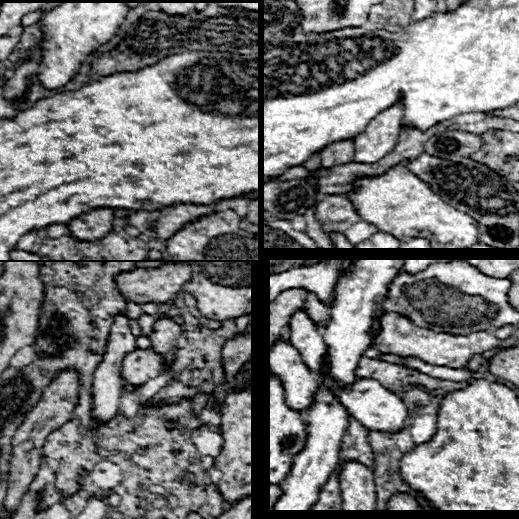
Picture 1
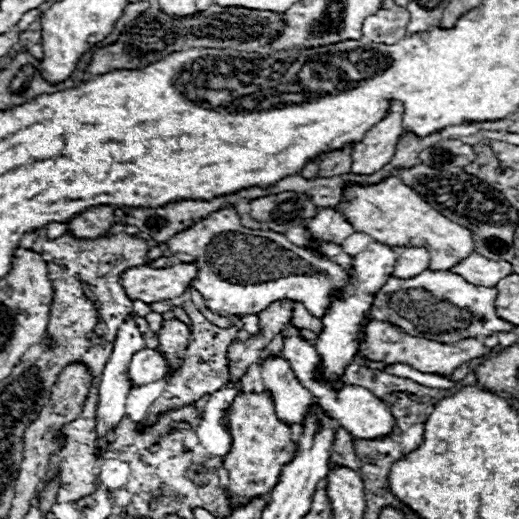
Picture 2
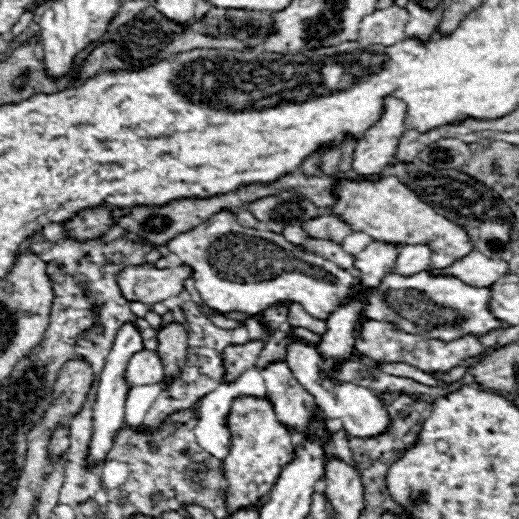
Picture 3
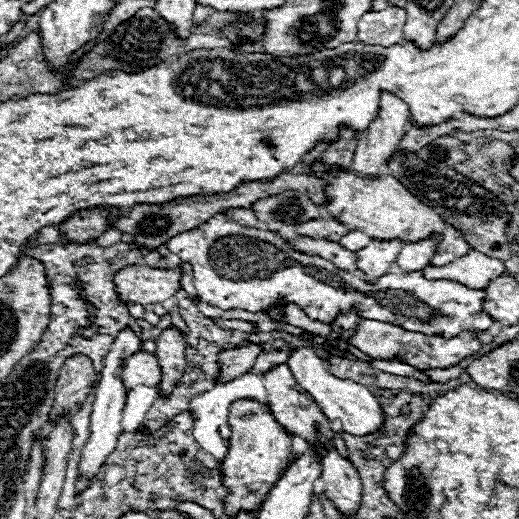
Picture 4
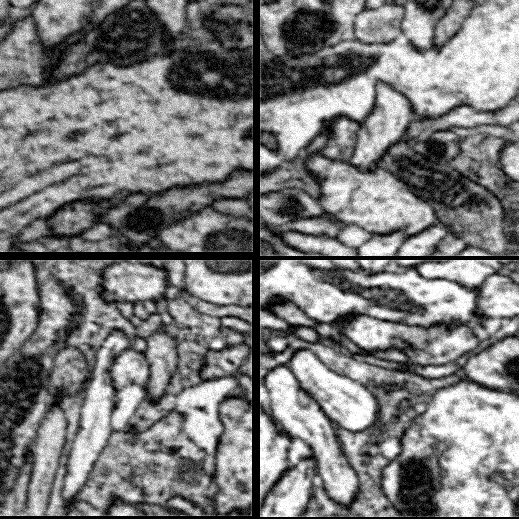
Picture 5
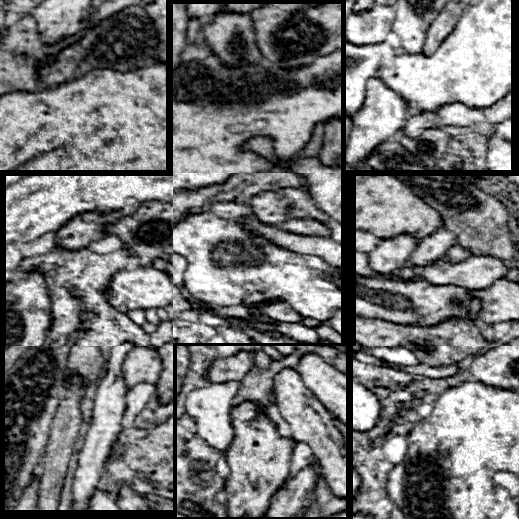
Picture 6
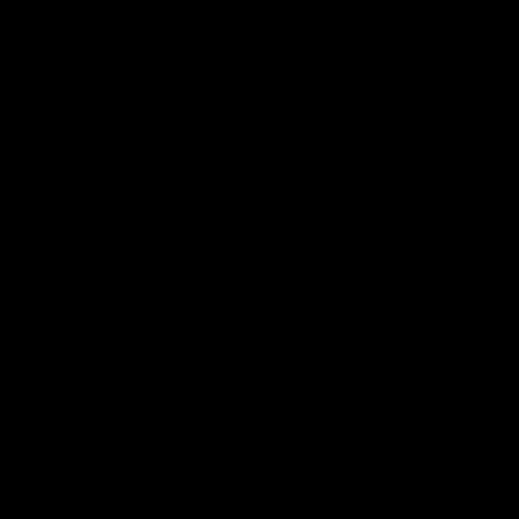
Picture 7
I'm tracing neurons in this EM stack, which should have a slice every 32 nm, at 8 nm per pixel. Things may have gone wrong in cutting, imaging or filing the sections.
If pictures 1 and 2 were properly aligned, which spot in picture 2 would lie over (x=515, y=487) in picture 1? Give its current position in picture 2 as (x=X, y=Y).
(x=505, y=496)

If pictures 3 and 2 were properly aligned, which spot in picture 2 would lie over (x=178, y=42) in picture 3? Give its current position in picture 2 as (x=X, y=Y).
(x=178, y=42)

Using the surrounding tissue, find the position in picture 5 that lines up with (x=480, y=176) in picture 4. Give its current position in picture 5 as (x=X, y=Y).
(x=480, y=172)

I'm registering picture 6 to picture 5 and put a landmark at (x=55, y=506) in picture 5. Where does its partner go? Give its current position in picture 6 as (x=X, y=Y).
(x=68, y=501)

